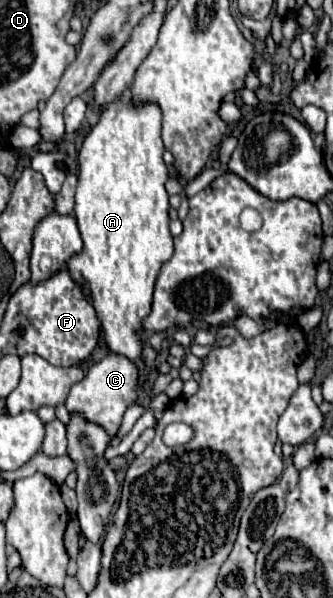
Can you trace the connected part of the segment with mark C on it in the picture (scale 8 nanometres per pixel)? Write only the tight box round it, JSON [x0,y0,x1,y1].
[66,352,140,436]

